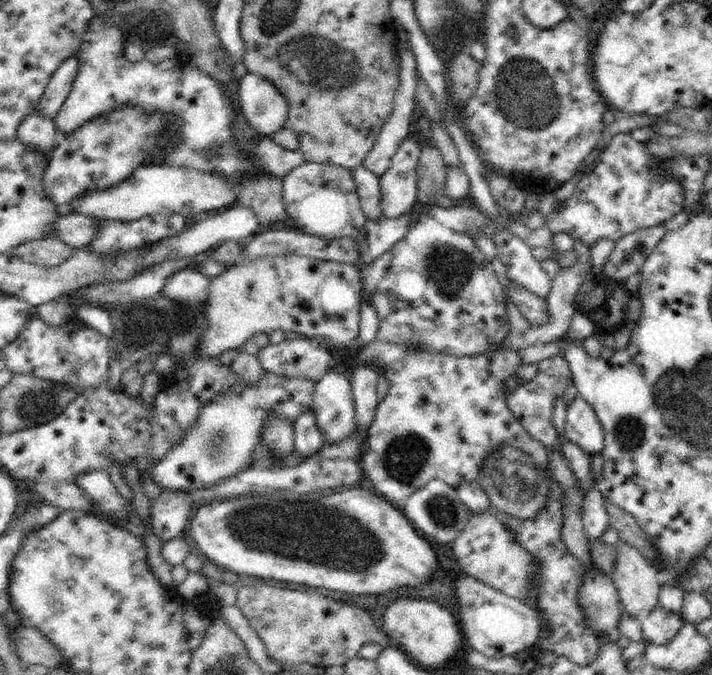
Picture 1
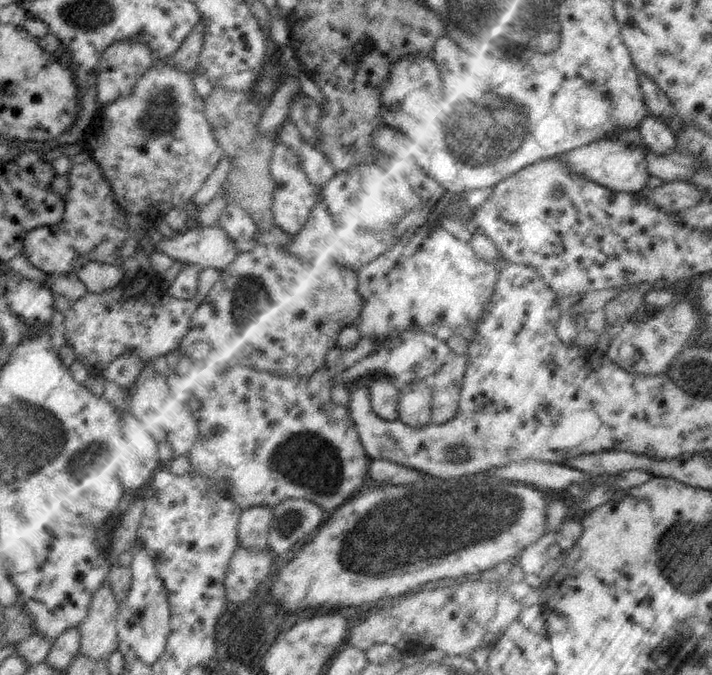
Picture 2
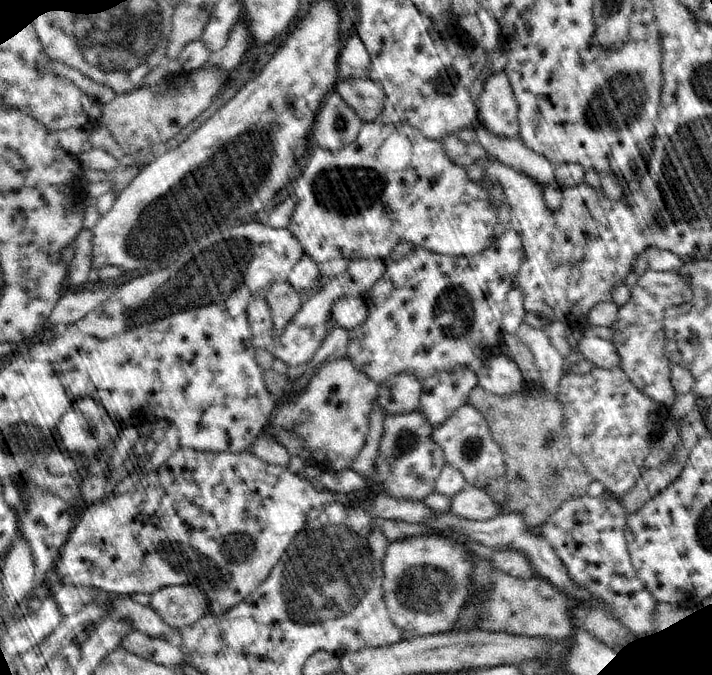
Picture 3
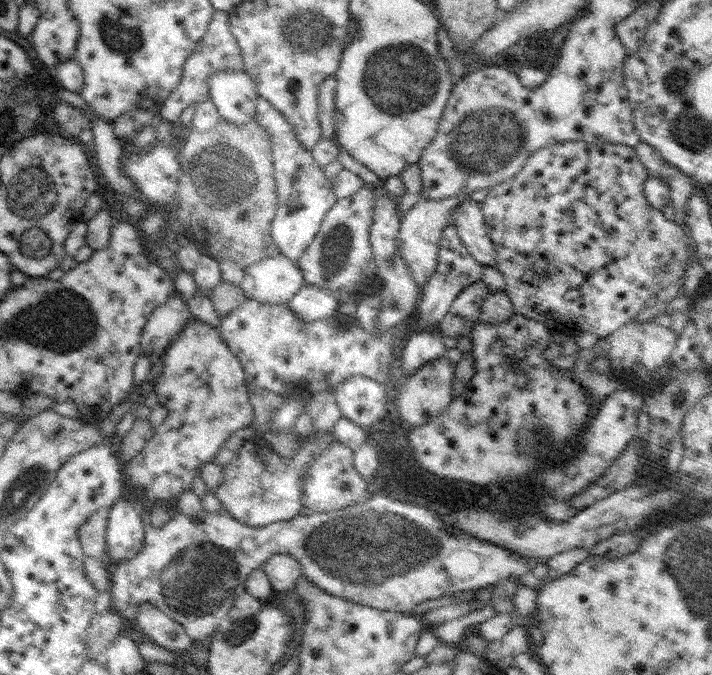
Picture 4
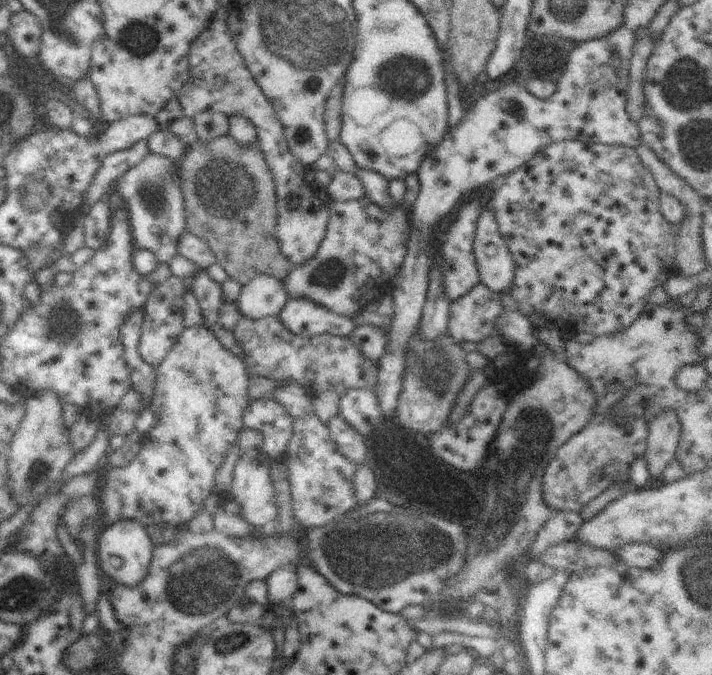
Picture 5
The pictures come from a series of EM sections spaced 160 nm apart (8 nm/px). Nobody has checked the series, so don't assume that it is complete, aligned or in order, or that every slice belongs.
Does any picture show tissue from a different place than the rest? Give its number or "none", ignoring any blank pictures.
none

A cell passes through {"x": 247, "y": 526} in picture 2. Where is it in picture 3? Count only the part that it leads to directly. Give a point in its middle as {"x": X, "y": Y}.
{"x": 364, "y": 98}

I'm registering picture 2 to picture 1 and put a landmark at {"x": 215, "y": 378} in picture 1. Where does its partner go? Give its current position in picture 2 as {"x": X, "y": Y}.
{"x": 504, "y": 360}

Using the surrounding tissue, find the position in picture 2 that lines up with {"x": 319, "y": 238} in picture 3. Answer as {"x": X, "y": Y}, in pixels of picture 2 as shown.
{"x": 352, "y": 438}

